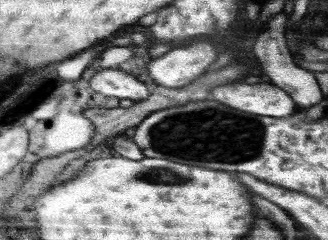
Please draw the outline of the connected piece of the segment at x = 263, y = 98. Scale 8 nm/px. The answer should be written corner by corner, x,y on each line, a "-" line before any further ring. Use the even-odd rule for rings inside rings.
267,83
221,85
215,87
209,97
229,107
267,117
287,117
295,111
293,99
280,87

